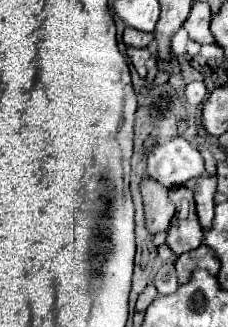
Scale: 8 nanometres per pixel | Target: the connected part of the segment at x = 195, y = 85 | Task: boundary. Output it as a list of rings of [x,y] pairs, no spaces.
[[[190,82],[190,84],[186,84],[184,94],[186,94],[186,102],[188,102],[188,104],[198,106],[198,104],[202,104],[202,102],[206,100],[206,94],[208,94],[208,92],[206,92],[204,82]]]

